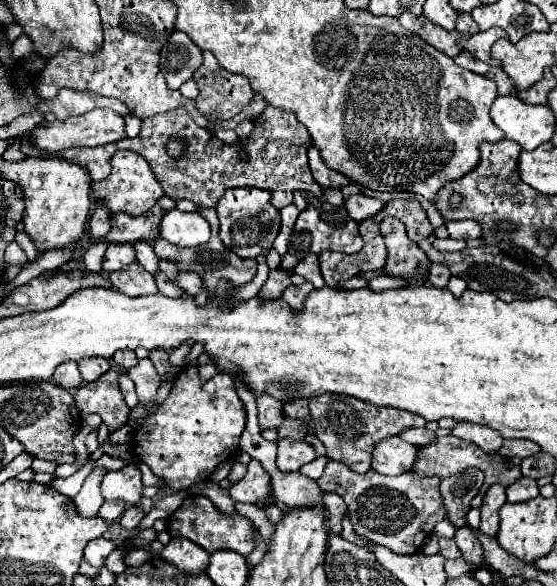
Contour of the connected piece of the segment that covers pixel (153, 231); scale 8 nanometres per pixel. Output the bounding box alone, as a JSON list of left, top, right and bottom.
[107,195,175,243]

